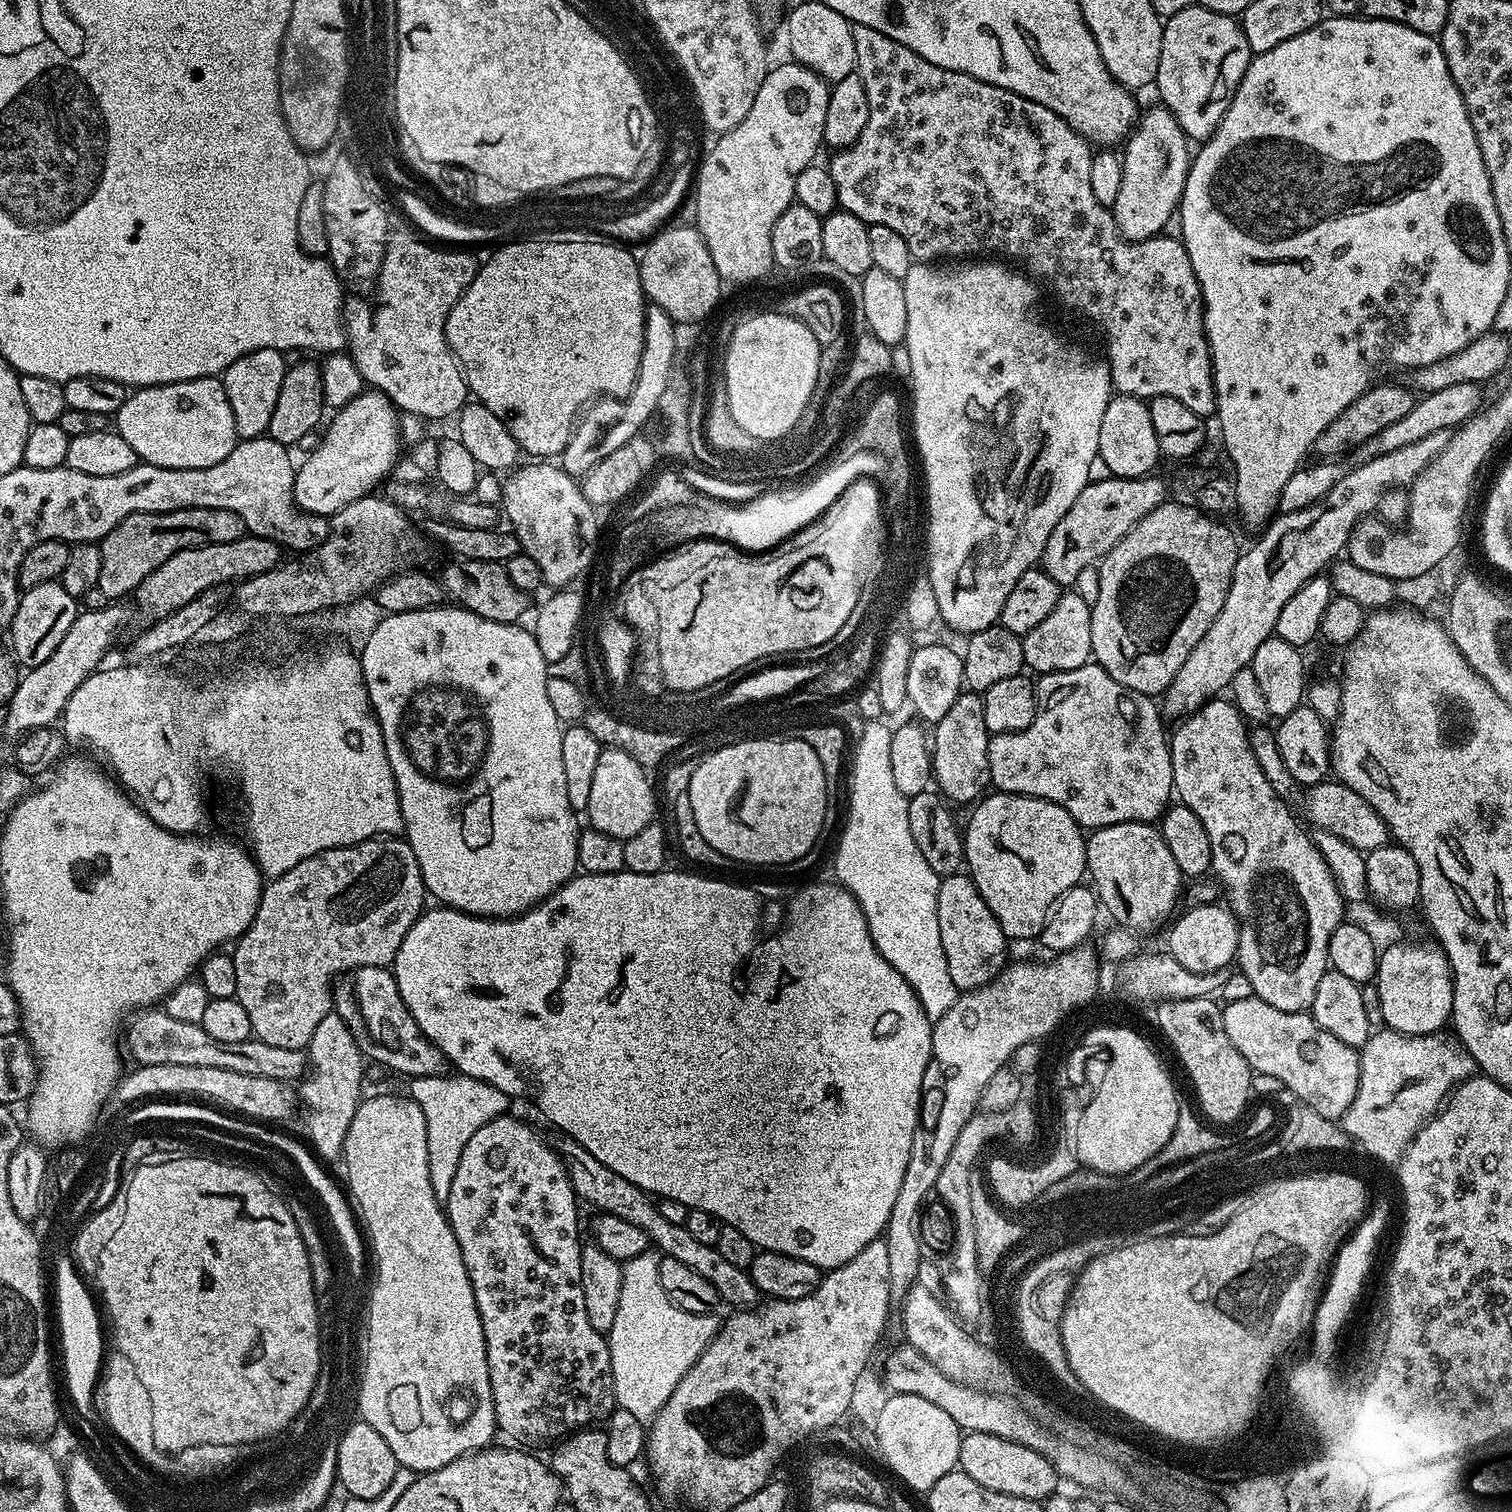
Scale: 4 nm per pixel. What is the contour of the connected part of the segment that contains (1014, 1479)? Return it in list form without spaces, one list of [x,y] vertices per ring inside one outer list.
[[[970,1432],[961,1435],[958,1468],[974,1478],[978,1486],[986,1486],[986,1490],[994,1490],[998,1494],[1010,1494],[1014,1498],[1030,1498],[1043,1502],[1057,1491],[1056,1471],[1045,1456],[1026,1446],[1018,1446],[1016,1442],[1006,1442],[1006,1438],[998,1438],[994,1434]]]

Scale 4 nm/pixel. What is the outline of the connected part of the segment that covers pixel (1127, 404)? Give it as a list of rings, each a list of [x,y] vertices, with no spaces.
[[[1113,395],[1099,426],[1099,456],[1106,462],[1112,476],[1136,479],[1149,475],[1155,469],[1153,467],[1162,453],[1149,405],[1141,397]]]

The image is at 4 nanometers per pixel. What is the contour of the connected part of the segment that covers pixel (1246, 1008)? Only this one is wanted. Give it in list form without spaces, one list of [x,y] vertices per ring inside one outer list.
[[[1256,996],[1242,998],[1242,1002],[1227,1002],[1222,1008],[1226,1034],[1230,1034],[1230,1042],[1246,1058],[1253,1073],[1261,1072],[1277,1077],[1318,1114],[1333,1121],[1339,1121],[1346,1114],[1350,1102],[1354,1102],[1354,1094],[1358,1094],[1358,1078],[1360,1077],[1360,1053],[1355,1048],[1346,1046],[1346,1042],[1338,1042],[1334,1034],[1322,1030],[1308,1012],[1283,1012],[1278,1006],[1270,1006],[1270,1002],[1262,1002]]]

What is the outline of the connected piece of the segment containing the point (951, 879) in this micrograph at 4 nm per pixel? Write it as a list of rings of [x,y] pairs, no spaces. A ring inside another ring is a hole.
[[[967,874],[945,876],[938,886],[938,934],[942,934],[942,950],[946,954],[946,966],[950,966],[950,978],[961,992],[981,988],[1005,967],[1004,955],[1010,947],[1002,926],[990,914],[990,906],[982,902],[982,894]]]

